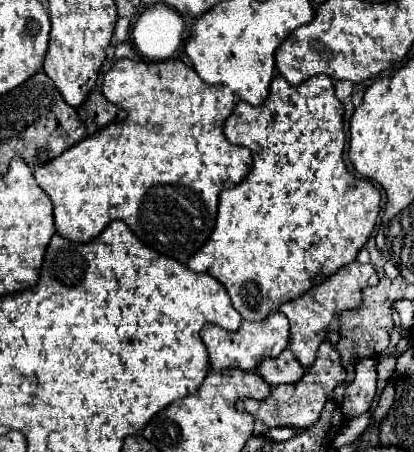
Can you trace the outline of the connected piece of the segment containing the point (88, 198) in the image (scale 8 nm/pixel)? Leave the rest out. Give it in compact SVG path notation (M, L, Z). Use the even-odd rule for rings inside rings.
M118 59L112 69L104 75L104 83L102 83L102 93L108 101L112 101L114 105L118 105L120 109L124 109L128 113L126 121L120 123L111 123L101 129L100 131L86 137L70 147L66 153L58 155L54 161L48 161L46 165L40 165L36 171L34 171L34 179L36 183L42 187L42 191L52 199L54 203L54 225L56 225L56 231L70 239L70 241L78 241L78 243L86 243L94 237L98 237L102 233L102 229L114 221L114 219L120 219L124 221L134 233L136 237L148 245L150 249L154 249L156 253L160 255L166 255L166 257L172 257L180 263L186 263L190 255L194 255L210 237L212 229L214 229L214 223L216 223L216 209L218 209L218 195L222 189L228 189L228 187L234 187L238 185L252 169L252 153L250 149L242 147L242 145L232 145L226 137L224 137L224 121L230 117L232 109L234 109L234 93L224 87L224 85L208 85L204 83L198 73L186 65L184 61L180 59L174 59L174 61L158 61L158 63L144 63L144 61L132 61L132 59Z

